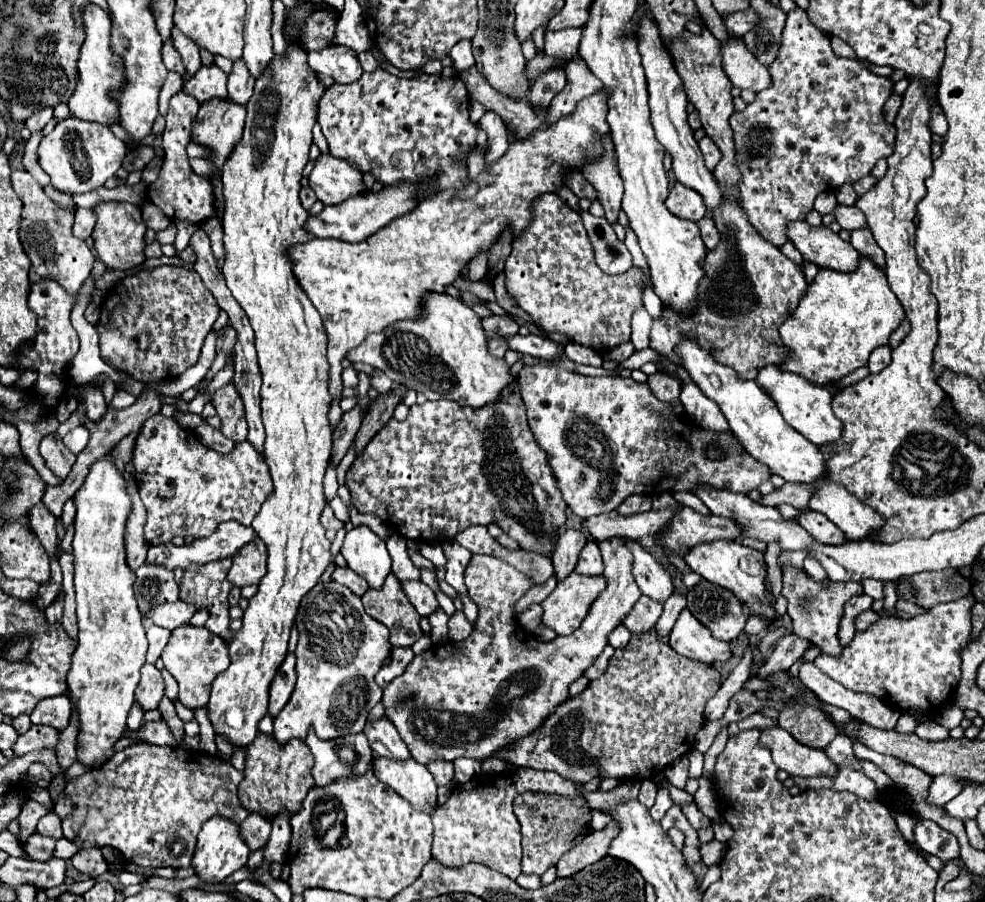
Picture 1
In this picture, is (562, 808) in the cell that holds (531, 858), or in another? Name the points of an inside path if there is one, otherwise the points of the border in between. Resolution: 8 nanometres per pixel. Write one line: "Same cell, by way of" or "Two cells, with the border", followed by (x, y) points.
Same cell, by way of (530, 843), (548, 837)

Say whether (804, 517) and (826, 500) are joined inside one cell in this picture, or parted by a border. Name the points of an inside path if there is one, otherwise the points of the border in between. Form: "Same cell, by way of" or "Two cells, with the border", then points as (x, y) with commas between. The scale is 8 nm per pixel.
Two cells, with the border (809, 508), (814, 511), (819, 511), (820, 513), (826, 515), (828, 519), (831, 519), (846, 534), (846, 539), (848, 541)

